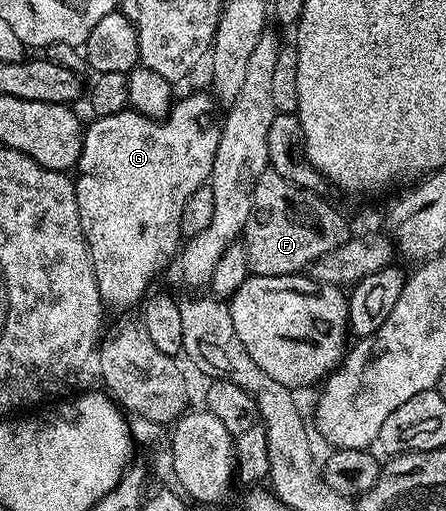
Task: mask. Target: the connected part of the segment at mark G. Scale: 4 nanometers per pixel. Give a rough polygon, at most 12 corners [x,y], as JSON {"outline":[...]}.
{"outline":[[205,95],[84,128],[99,293],[136,308],[182,246],[221,136]]}

